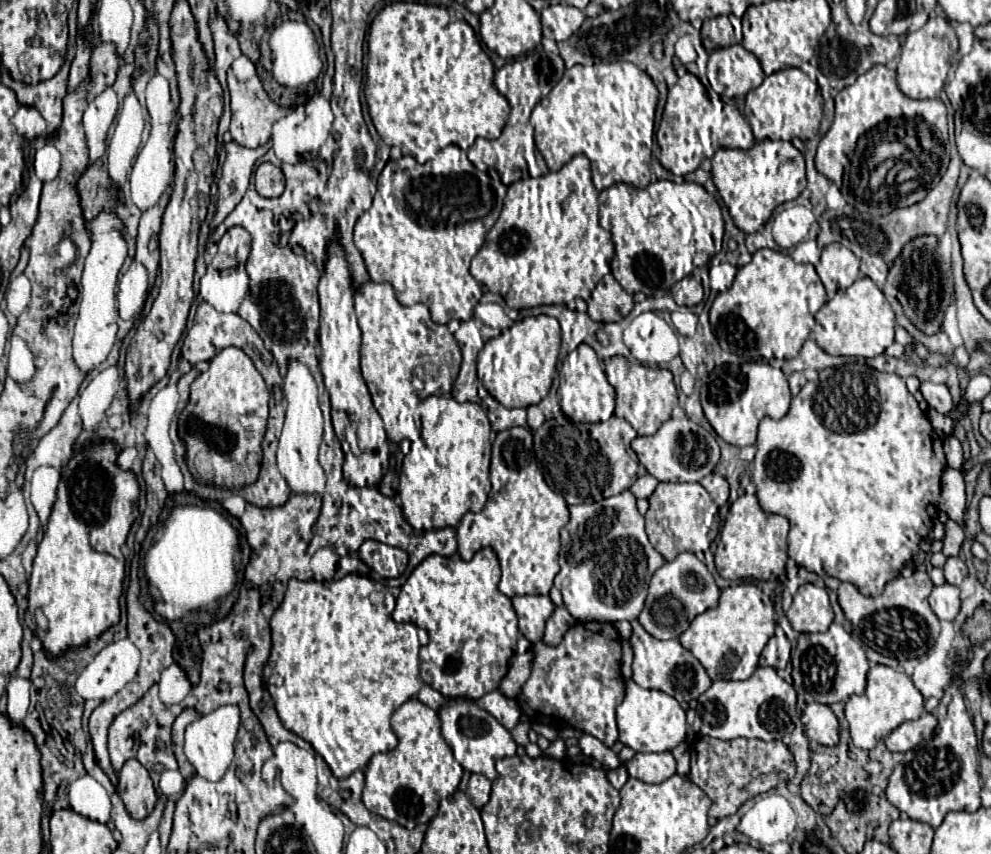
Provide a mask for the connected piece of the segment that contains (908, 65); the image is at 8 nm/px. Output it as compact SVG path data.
M931 17L921 31L909 33L905 45L901 47L901 59L897 67L899 89L911 99L935 99L947 81L949 63L957 49L957 35L949 21L945 21L943 17Z

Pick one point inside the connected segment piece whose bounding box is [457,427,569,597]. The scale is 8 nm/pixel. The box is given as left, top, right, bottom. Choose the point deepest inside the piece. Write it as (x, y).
(521, 520)

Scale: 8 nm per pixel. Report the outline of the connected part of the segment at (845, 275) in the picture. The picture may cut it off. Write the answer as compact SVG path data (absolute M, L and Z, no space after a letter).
M841 243L827 245L815 269L831 295L835 291L847 289L859 279L859 259L853 255L851 249L843 247Z

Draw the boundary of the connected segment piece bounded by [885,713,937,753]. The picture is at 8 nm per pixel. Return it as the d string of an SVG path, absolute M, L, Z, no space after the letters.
M923 713L919 719L915 721L905 721L901 723L887 739L885 745L889 751L893 753L907 753L909 749L913 749L917 743L921 743L923 739L933 737L933 731L937 727L937 719L933 713Z

